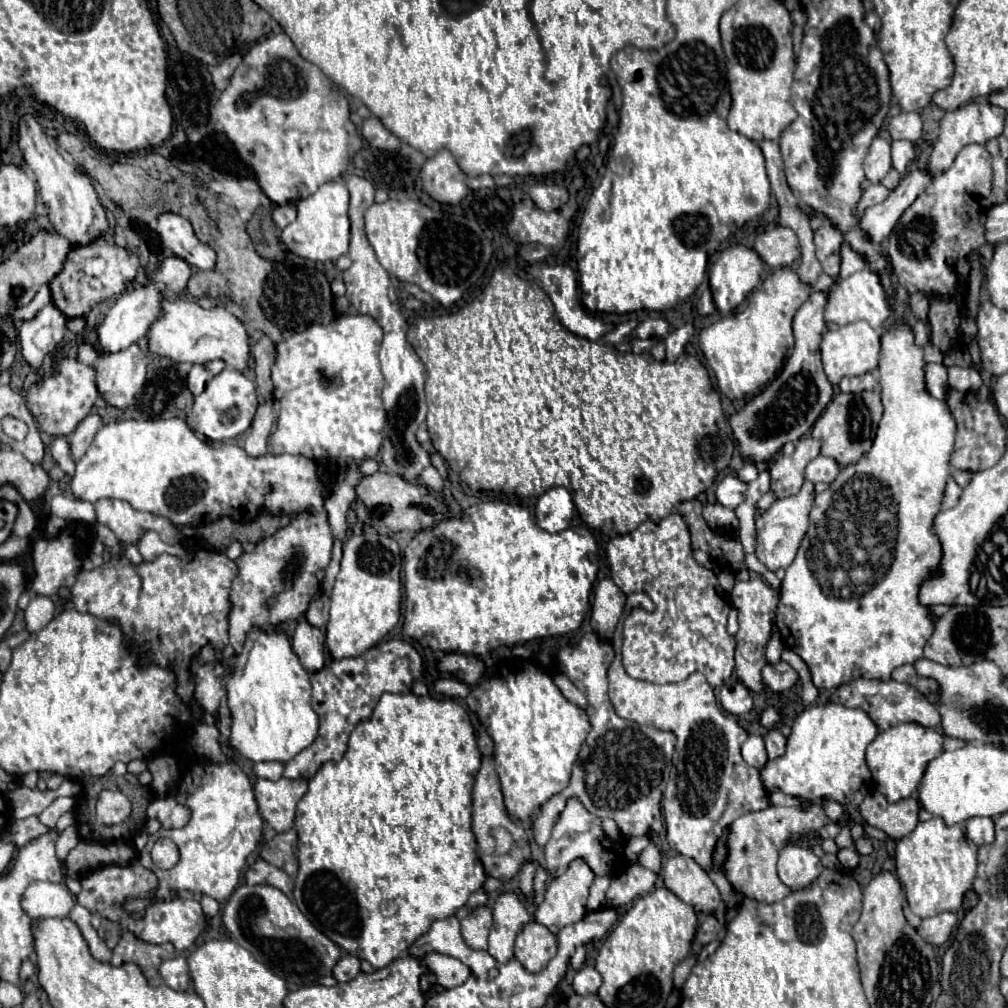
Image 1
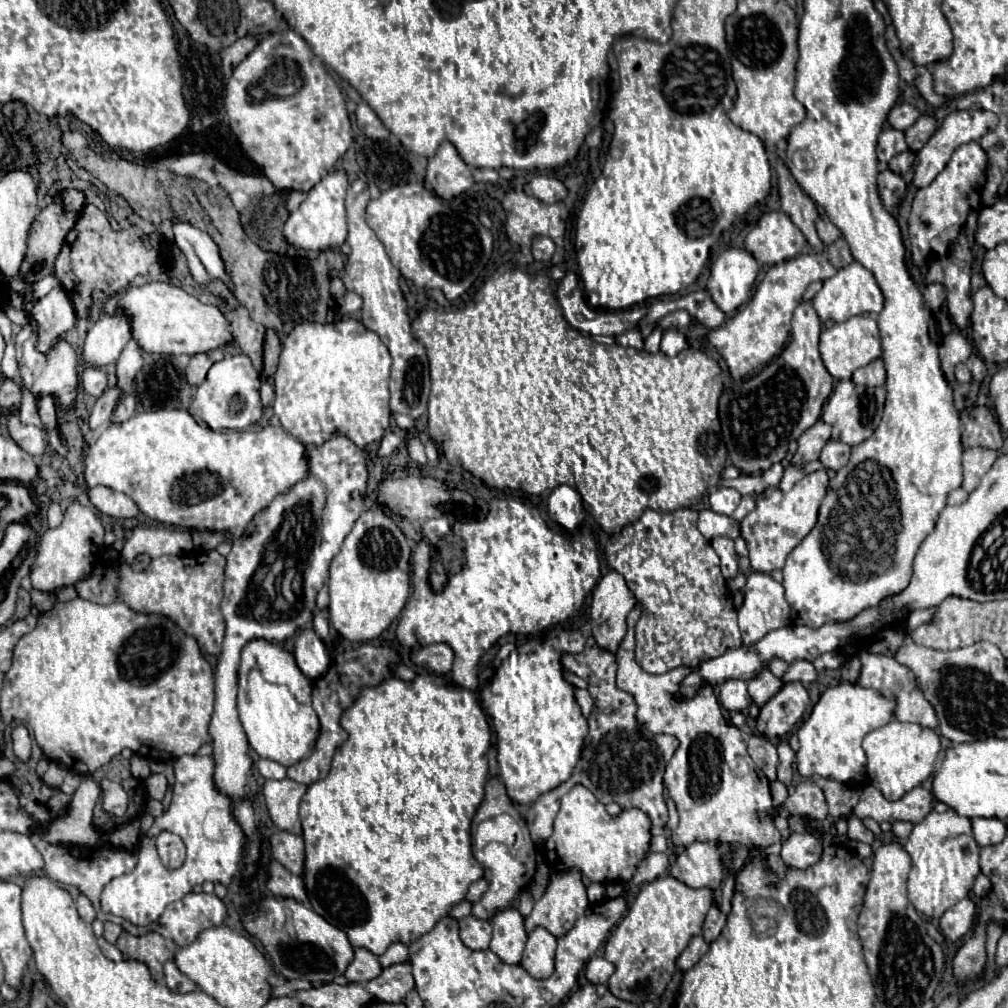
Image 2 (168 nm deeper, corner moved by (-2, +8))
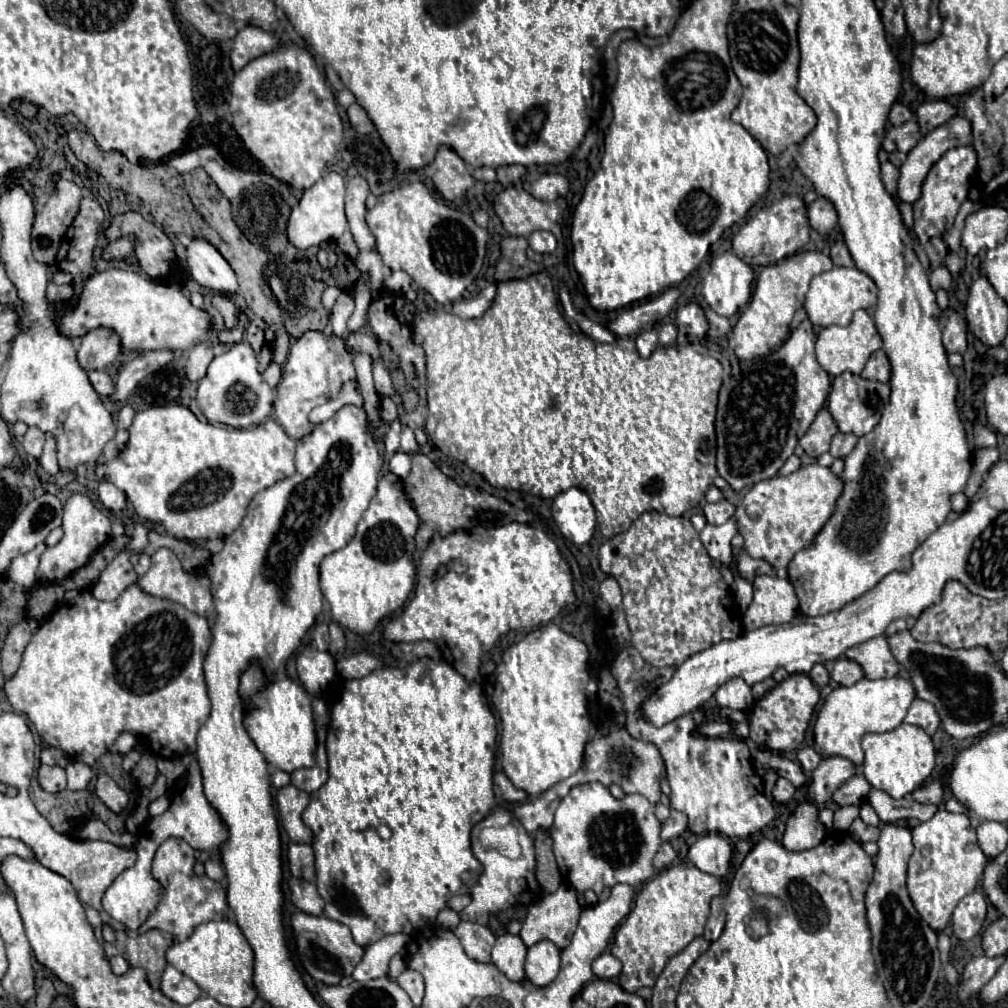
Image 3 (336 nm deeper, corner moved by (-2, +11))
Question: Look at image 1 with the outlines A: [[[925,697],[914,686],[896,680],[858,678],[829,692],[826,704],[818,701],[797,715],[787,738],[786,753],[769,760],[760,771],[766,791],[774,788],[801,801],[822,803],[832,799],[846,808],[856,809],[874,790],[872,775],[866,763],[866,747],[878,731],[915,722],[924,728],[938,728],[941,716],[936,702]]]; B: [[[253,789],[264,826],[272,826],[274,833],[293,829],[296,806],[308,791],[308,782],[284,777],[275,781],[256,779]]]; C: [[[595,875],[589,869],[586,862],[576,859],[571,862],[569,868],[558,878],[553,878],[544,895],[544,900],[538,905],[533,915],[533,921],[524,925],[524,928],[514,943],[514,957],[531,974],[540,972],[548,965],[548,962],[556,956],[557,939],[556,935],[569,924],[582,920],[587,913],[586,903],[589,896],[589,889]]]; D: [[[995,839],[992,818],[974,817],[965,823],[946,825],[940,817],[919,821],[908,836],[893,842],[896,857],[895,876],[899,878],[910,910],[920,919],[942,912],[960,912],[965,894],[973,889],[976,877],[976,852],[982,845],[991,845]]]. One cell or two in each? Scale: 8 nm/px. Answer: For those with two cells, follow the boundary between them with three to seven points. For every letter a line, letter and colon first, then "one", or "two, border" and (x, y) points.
A: two, border (827, 700), (841, 703), (847, 707), (859, 707), (879, 730)
B: one
C: two, border (533, 921), (545, 925), (555, 935)
D: two, border (965, 823), (965, 834), (979, 846)

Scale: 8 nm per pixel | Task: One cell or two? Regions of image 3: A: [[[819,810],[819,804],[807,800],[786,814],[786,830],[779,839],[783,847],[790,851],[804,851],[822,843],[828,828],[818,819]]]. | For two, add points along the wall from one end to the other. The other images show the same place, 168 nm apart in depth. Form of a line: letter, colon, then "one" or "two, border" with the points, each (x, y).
A: one

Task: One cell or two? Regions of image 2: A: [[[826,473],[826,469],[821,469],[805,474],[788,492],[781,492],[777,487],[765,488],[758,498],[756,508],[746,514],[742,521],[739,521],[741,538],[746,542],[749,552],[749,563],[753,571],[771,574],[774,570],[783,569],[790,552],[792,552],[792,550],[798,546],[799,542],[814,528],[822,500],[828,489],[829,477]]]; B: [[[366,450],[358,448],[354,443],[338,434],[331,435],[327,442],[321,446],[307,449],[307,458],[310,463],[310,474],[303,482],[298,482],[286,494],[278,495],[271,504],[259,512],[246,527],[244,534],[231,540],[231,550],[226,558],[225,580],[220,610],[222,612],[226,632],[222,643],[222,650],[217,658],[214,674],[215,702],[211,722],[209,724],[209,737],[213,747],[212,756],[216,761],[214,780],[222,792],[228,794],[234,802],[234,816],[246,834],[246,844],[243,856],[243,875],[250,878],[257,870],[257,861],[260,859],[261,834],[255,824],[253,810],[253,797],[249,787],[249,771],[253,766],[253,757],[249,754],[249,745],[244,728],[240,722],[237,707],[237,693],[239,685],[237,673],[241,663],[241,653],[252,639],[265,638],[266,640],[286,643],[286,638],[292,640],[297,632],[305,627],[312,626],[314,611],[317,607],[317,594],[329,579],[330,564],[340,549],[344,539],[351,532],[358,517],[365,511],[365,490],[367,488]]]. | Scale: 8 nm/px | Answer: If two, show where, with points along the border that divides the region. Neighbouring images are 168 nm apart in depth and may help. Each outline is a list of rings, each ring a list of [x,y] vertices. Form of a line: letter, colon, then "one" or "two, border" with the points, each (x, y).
A: one
B: one

